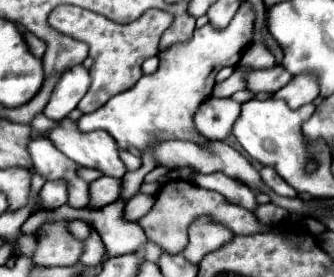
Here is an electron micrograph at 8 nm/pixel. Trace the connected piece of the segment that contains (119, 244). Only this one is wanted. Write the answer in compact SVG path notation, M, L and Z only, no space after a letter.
M116 200L108 206L102 206L102 208L84 208L84 210L76 210L76 208L70 208L68 204L56 208L56 210L48 210L48 212L36 212L32 214L20 230L24 234L34 234L38 230L40 224L44 222L52 222L54 220L82 220L86 224L90 224L102 238L106 250L108 250L108 256L122 256L122 254L130 254L130 252L136 252L140 246L144 246L148 242L144 230L140 230L140 224L138 222L128 222L124 218L124 206L126 206L126 200Z

